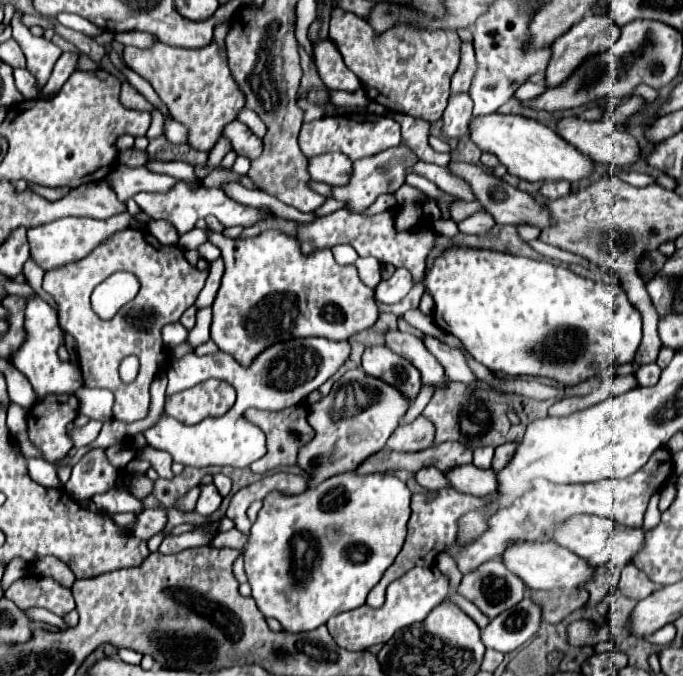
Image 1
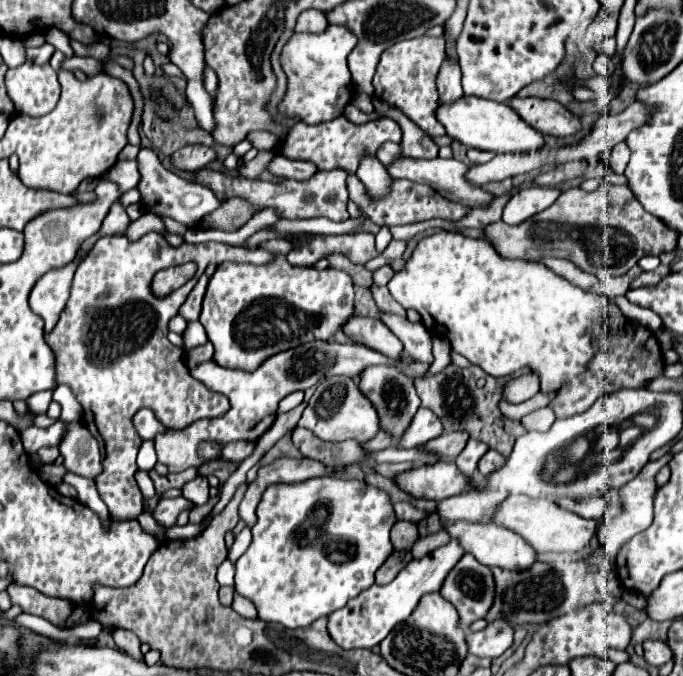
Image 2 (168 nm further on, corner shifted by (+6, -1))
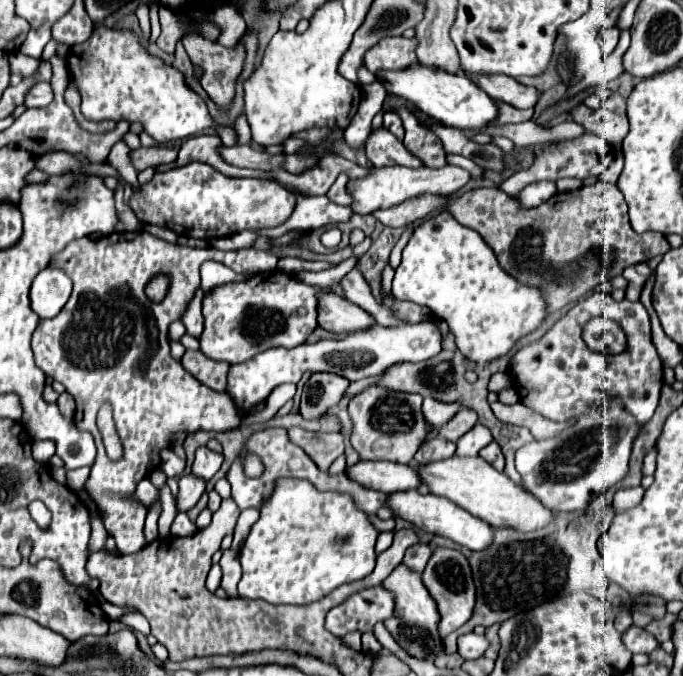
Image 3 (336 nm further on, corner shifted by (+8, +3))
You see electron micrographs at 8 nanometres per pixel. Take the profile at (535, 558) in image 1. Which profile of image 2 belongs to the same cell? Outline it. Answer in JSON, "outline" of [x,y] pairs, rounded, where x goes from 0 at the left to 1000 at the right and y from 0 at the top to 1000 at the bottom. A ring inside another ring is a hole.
{"outline":[[[665,774],[656,788],[668,797],[673,797],[676,809],[682,812],[682,818],[691,818],[706,836],[714,839],[732,839],[732,842],[773,842],[773,836],[785,833],[785,812],[779,812],[779,806],[773,806],[773,800],[767,800],[761,791],[755,791],[747,783],[738,783],[735,777],[717,774],[717,777],[697,777],[697,774]]]}

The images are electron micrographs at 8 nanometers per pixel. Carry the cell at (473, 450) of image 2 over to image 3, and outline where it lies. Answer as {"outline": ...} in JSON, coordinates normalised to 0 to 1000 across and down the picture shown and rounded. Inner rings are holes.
{"outline":[[[700,626],[671,649],[668,673],[673,673],[673,676],[697,676],[700,667],[706,661],[712,661],[714,655],[720,655],[720,641],[712,635],[712,629]]]}

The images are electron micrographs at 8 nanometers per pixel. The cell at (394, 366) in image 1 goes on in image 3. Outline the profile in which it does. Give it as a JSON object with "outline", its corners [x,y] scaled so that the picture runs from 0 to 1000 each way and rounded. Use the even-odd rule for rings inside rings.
{"outline":[[[542,570],[539,575],[512,590],[510,611],[518,626],[512,652],[530,679],[600,685],[633,638],[624,629],[624,620],[618,617],[618,587],[612,587],[609,581],[586,581]]]}

